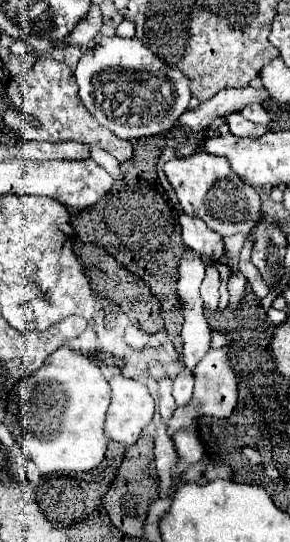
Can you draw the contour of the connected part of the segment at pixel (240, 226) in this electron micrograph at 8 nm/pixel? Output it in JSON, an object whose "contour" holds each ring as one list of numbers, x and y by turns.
{"contour":[[200,151,190,157,168,161,164,165,164,173,170,185,174,187,184,213,204,219,206,225,218,231,220,235,234,235,234,233,248,235,254,223,258,223,262,201,254,187,242,183,242,179,238,179,238,175,230,171,226,159]]}

